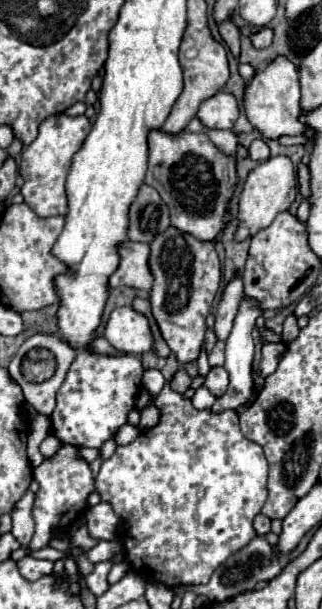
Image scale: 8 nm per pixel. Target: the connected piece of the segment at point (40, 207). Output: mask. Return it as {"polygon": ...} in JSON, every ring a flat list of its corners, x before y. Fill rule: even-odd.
{"polygon":[[57,113,47,117,39,125,39,135,35,141,21,153,19,173,23,177,21,195,25,203,39,215,39,217,53,217,67,213,67,197,65,197,65,177,71,165,75,151,81,147,85,137,91,131,91,123,85,115,69,117,65,113]]}

